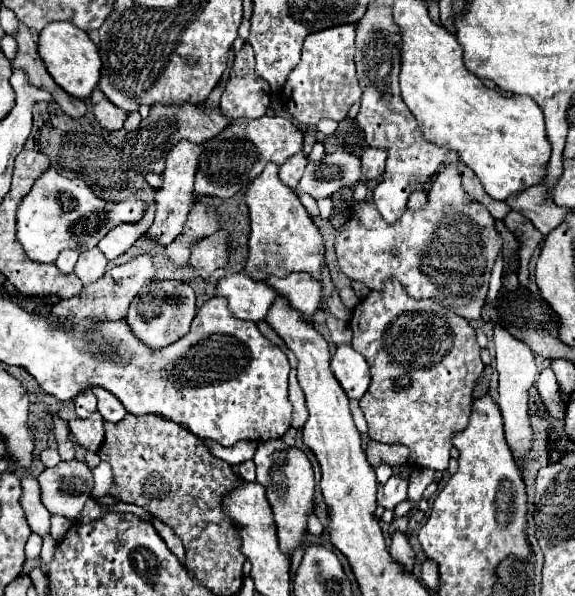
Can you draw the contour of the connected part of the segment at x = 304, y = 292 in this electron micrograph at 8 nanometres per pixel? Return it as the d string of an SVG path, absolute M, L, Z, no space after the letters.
M291 273L285 277L269 277L265 283L275 287L279 293L287 295L289 303L305 315L313 315L319 309L323 287L309 273Z

